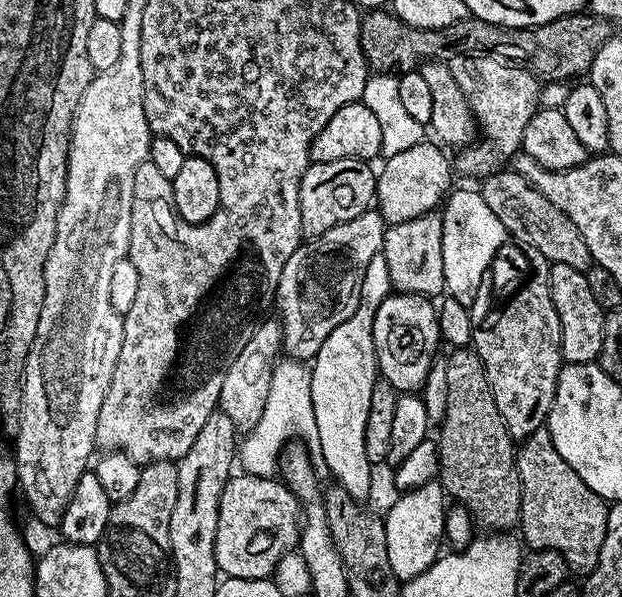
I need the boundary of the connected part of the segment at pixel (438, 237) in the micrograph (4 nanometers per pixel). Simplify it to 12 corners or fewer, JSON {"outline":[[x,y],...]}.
{"outline":[[441,211],[389,225],[397,291],[446,292]]}

